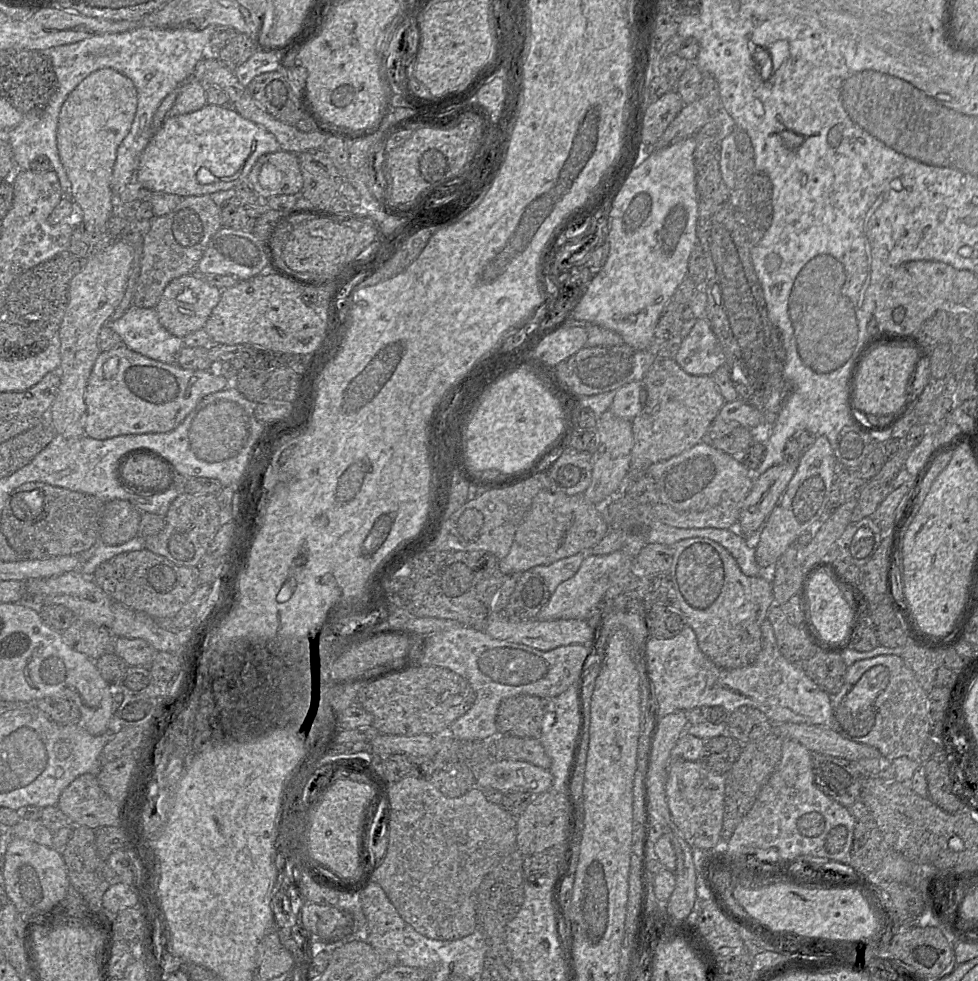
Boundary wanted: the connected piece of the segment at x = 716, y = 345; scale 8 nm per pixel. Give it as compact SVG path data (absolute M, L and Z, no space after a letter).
M699 318L682 340L674 360L688 374L712 376L725 364L721 344L705 318Z

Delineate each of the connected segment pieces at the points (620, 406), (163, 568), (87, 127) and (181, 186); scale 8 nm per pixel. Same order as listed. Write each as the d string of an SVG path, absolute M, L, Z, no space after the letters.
M633 381L616 391L610 411L619 418L632 420L645 404L646 391L642 381Z
M142 549L118 554L97 566L93 580L108 595L154 619L172 619L199 587L196 567L178 566L167 558Z
M112 68L88 75L66 98L58 119L57 149L71 182L72 201L90 233L104 233L113 215L111 179L117 149L130 131L137 109L133 82Z
M207 103L197 111L172 115L163 123L140 156L135 180L152 193L210 195L234 188L247 178L259 157L279 150L273 134L243 118L231 105Z

